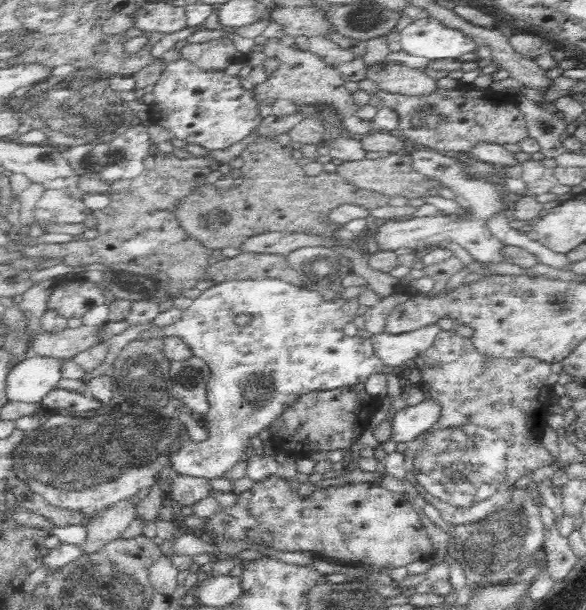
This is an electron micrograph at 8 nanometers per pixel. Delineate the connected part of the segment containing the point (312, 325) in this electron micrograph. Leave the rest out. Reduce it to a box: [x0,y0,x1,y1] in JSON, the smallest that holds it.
[135,278,384,478]

